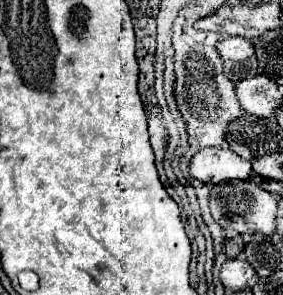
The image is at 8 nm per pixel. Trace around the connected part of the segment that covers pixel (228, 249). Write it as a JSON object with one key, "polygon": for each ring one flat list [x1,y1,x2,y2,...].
{"polygon":[[231,235,231,237,227,239,227,243,225,243,225,253,227,253,229,259,237,259,237,257,241,257,243,249,245,249,245,243,243,243,241,235]]}

